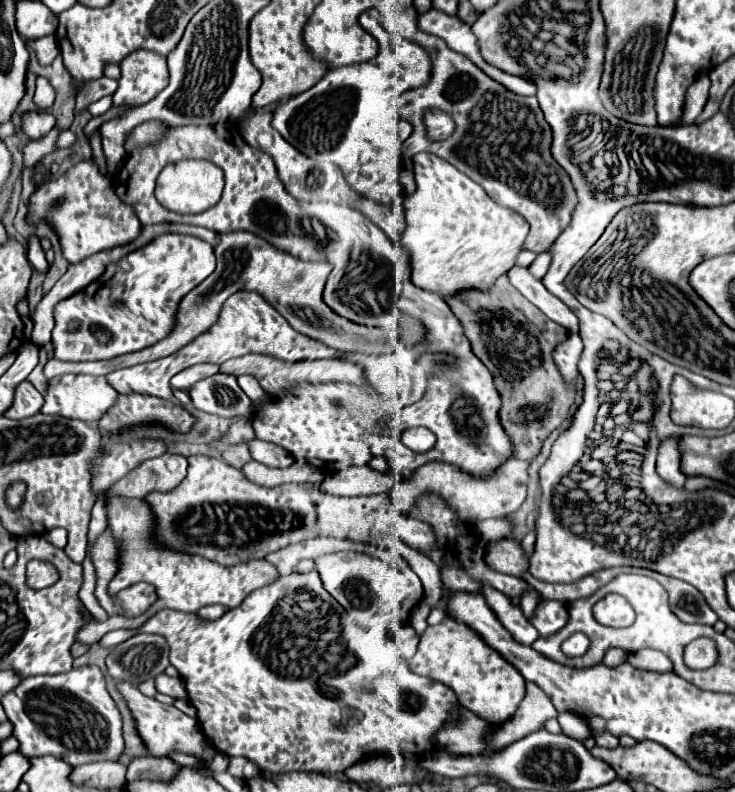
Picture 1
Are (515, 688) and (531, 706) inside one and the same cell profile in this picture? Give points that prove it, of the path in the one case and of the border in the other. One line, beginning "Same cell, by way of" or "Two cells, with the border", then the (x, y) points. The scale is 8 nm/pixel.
Two cells, with the border (498, 725), (507, 722), (519, 709), (523, 698), (525, 698), (526, 682)

